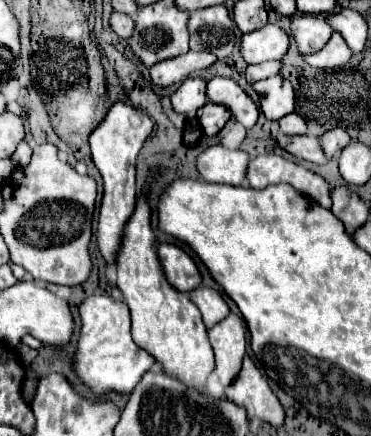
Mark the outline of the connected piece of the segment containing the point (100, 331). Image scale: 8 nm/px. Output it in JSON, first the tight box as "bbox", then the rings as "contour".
{"bbox":[72,295,154,397],"contour":[[[92,295],[78,309],[82,329],[72,359],[76,377],[96,397],[104,397],[110,391],[128,395],[142,379],[142,375],[154,365],[154,359],[150,359],[150,355],[146,355],[146,351],[134,343],[130,335],[130,313],[126,311],[126,303],[112,301],[108,295]]]}

